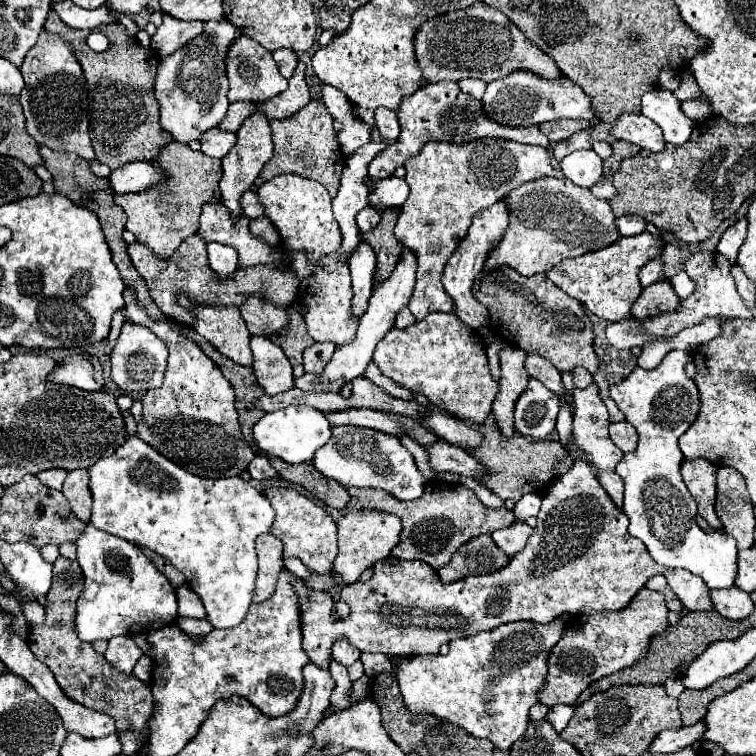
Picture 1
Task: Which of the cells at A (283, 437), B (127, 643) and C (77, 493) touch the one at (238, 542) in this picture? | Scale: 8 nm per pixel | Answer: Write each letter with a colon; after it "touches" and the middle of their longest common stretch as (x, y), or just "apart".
A: apart
B: apart
C: touches (91, 494)

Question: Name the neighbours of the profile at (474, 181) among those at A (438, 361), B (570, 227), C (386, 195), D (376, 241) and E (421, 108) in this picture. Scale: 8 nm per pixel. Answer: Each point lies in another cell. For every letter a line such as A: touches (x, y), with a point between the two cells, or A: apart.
A: touches (432, 312)
B: touches (532, 180)
C: touches (408, 193)
D: touches (393, 231)
E: touches (475, 139)

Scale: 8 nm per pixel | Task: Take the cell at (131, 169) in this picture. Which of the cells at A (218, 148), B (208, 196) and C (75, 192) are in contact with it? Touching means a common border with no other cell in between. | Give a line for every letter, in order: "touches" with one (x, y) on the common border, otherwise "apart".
A: apart
B: touches (151, 185)
C: touches (109, 187)

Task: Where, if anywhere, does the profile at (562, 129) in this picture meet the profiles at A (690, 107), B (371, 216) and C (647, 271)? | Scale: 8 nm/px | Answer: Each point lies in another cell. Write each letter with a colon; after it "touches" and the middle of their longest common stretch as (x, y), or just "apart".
A: apart
B: apart
C: apart

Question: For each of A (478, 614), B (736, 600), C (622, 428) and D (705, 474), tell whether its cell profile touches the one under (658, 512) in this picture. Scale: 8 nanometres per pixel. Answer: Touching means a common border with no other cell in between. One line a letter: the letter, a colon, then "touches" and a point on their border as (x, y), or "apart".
A: touches (655, 560)
B: touches (721, 588)
C: touches (637, 435)
D: touches (687, 487)

